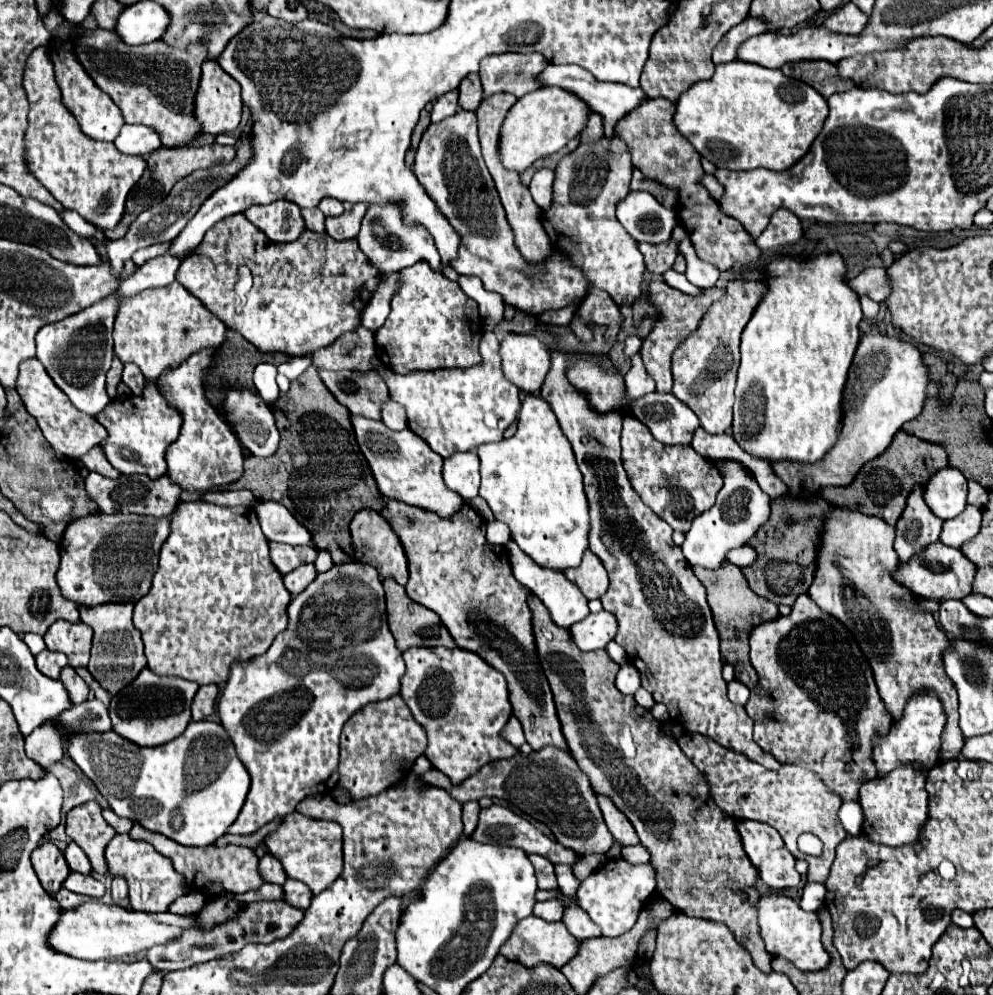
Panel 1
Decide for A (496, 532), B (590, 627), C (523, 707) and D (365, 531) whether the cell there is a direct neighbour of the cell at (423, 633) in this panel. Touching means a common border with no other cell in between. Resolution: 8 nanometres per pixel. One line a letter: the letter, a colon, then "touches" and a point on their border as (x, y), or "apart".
A: apart
B: apart
C: touches (434, 612)
D: touches (394, 580)

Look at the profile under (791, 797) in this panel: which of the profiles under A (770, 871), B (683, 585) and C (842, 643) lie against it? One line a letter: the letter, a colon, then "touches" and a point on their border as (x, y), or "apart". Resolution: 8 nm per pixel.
A: touches (772, 828)
B: touches (733, 750)
C: touches (816, 774)

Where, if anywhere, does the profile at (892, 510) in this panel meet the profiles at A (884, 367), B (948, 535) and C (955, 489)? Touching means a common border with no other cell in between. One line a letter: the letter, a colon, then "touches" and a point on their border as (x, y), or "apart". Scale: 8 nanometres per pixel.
A: touches (866, 462)
B: apart
C: touches (933, 474)

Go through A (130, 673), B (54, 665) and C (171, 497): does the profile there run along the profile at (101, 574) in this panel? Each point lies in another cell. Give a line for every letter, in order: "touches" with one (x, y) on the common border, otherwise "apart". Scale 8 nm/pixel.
A: touches (106, 602)
B: apart
C: touches (136, 514)

